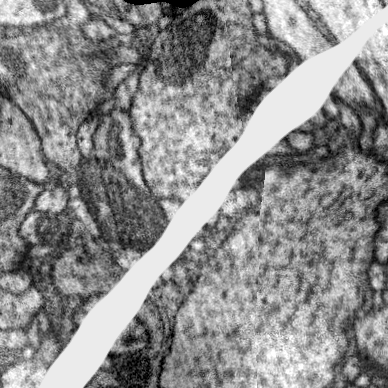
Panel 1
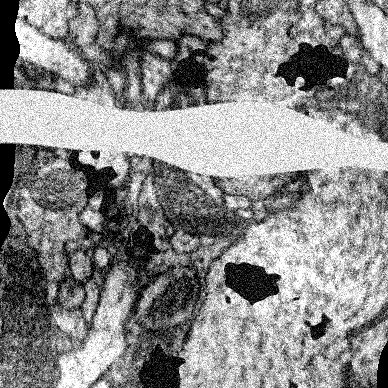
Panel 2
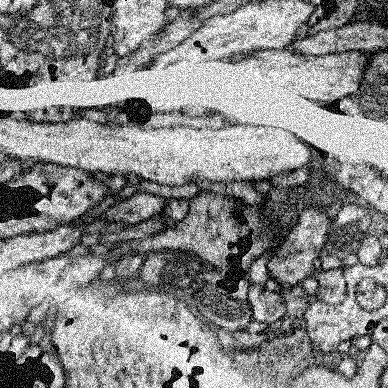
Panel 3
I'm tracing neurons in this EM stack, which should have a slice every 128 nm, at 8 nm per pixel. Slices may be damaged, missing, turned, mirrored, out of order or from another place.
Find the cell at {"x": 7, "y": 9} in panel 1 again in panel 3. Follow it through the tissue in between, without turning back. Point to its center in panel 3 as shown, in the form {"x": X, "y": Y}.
{"x": 264, "y": 26}

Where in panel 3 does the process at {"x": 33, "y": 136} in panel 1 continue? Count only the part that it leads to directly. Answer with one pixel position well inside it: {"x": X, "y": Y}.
{"x": 293, "y": 263}

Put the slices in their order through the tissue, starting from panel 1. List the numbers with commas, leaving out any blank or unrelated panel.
1, 2, 3

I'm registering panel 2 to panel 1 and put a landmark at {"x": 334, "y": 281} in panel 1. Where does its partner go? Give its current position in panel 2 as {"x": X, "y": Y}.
{"x": 360, "y": 301}

